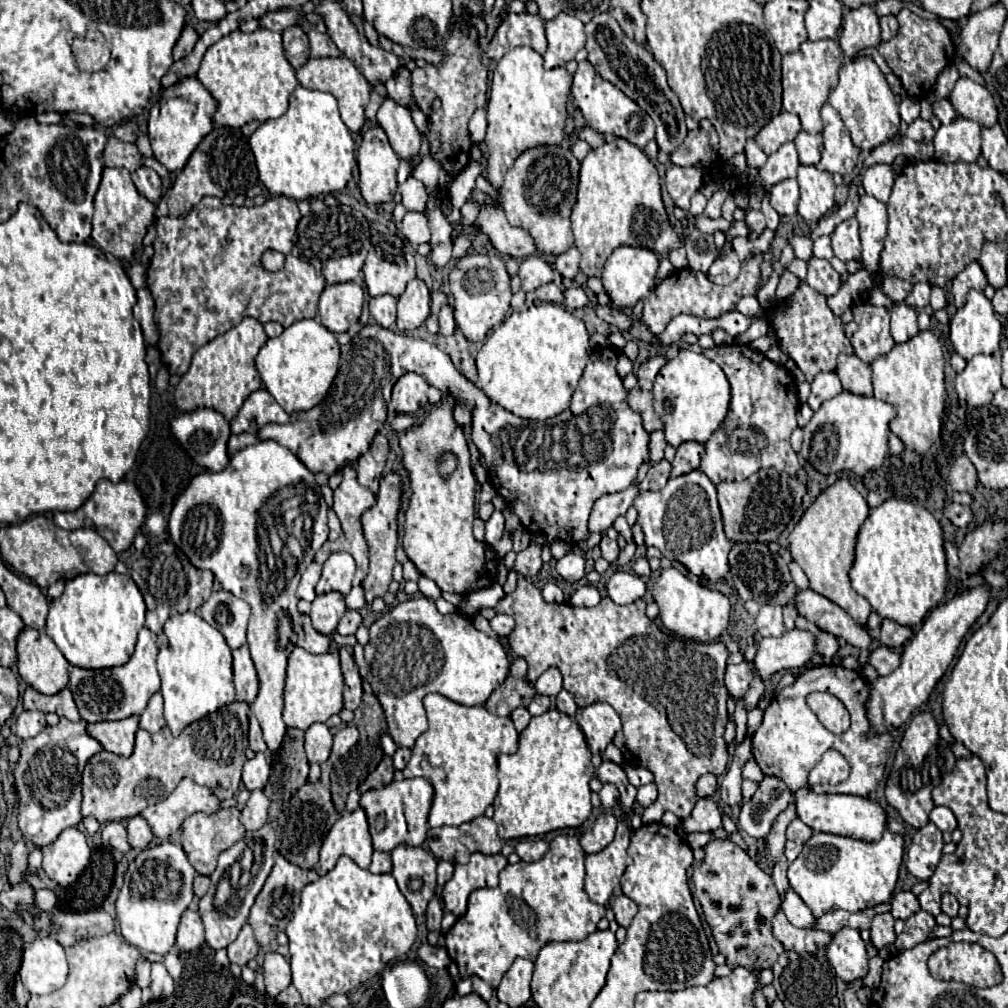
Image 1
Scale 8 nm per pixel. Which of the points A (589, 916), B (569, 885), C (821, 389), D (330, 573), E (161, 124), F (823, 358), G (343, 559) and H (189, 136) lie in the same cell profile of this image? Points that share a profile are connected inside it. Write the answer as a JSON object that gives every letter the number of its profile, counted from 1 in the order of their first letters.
{"A":1,"B":1,"C":2,"D":3,"E":4,"F":5,"G":3,"H":4}

